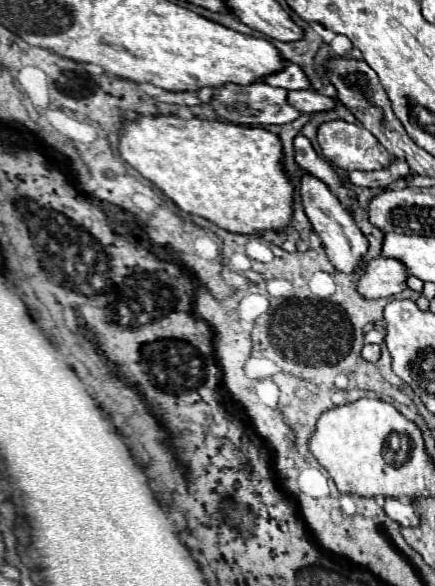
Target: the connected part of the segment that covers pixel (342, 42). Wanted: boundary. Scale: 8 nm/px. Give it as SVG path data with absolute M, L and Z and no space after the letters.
M335 35L335 39L331 41L331 47L333 47L335 55L343 55L343 53L349 53L353 49L349 37L345 37L345 35Z

